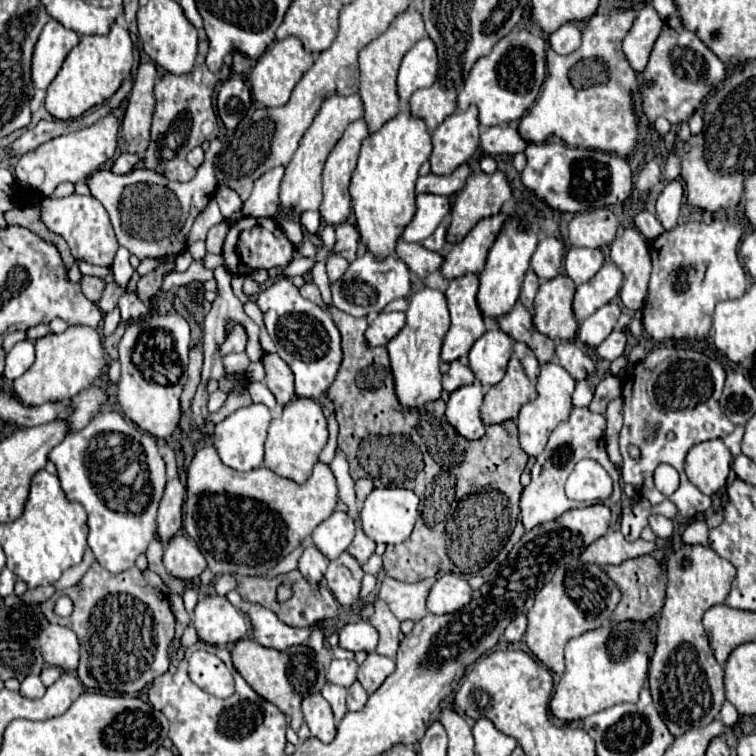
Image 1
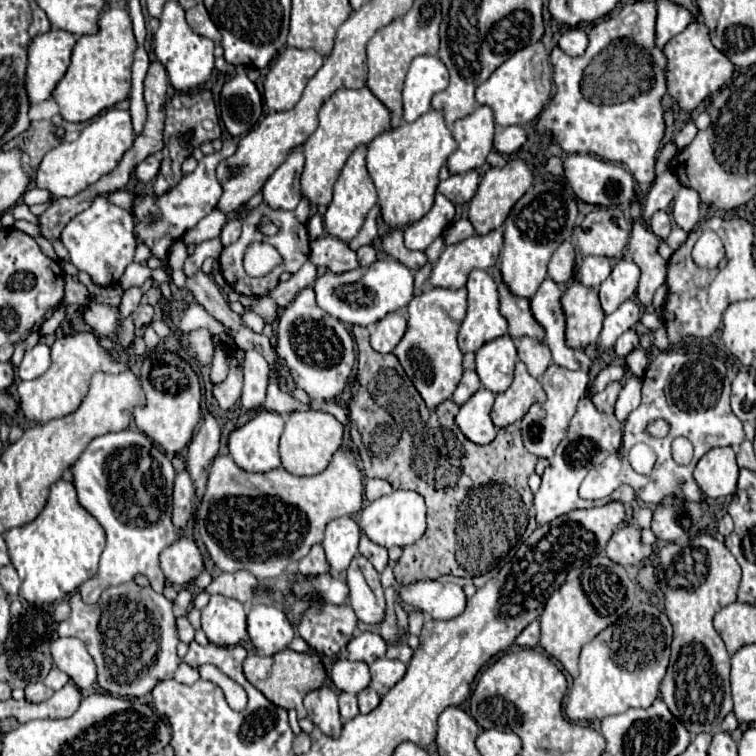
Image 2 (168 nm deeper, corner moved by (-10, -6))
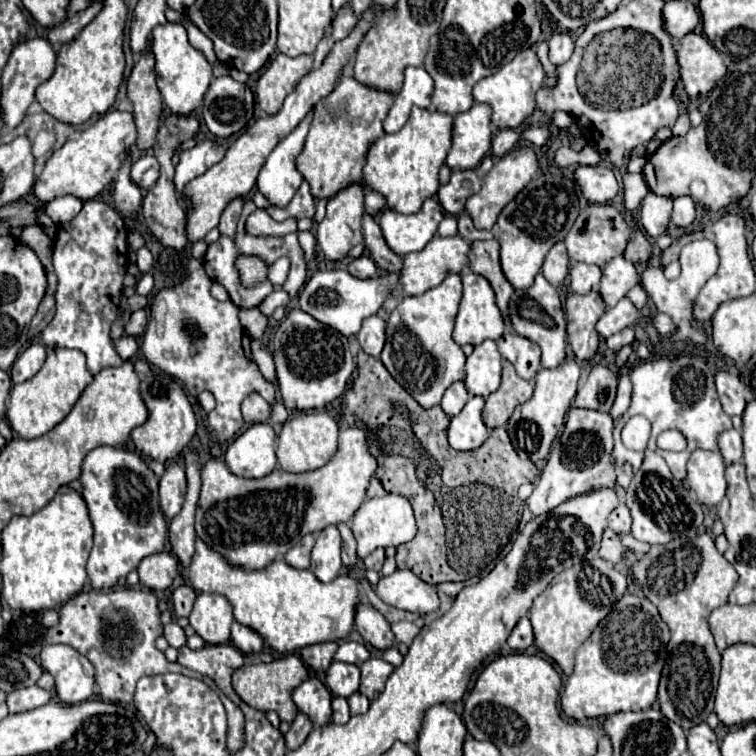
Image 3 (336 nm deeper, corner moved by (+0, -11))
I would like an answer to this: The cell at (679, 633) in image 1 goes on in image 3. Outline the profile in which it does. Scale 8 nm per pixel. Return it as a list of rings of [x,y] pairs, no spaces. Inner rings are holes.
[[[708,533],[698,535],[686,547],[678,547],[678,539],[672,539],[666,545],[652,545],[650,551],[642,559],[632,563],[630,571],[636,577],[636,581],[642,585],[642,591],[644,591],[646,599],[656,605],[656,609],[660,611],[662,619],[668,623],[670,633],[672,633],[670,643],[668,643],[670,659],[668,659],[668,663],[662,671],[660,689],[658,689],[660,711],[670,721],[678,723],[684,731],[688,731],[692,725],[704,723],[708,713],[714,709],[714,695],[716,695],[718,675],[720,675],[720,651],[716,649],[714,637],[708,629],[708,617],[716,607],[720,607],[728,601],[728,593],[736,585],[738,573],[726,561],[726,557],[716,549],[714,539]]]

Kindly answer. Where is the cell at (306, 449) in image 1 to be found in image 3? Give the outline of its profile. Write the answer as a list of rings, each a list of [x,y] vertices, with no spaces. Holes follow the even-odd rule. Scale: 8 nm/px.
[[[300,413],[288,419],[278,435],[278,463],[288,473],[314,471],[338,451],[338,423],[328,413]]]

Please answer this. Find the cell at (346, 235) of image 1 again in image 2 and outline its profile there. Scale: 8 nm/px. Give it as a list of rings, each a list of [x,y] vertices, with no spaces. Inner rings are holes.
[[[370,244],[368,246],[360,246],[356,254],[358,254],[360,266],[370,266],[376,260],[376,252],[374,252],[374,248]]]

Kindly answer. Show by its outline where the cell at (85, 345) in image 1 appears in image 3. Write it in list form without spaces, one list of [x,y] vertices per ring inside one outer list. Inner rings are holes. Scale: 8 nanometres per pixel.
[[[48,349],[44,367],[28,381],[14,385],[10,391],[10,403],[6,405],[6,417],[12,431],[22,439],[36,439],[56,427],[74,407],[82,391],[92,381],[86,369],[82,351],[76,349]]]

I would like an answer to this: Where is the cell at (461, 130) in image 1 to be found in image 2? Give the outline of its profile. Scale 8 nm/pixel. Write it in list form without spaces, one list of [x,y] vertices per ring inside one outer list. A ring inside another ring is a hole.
[[[478,106],[476,112],[452,124],[452,136],[458,144],[456,152],[448,158],[450,174],[476,170],[486,162],[492,150],[494,118],[488,106]]]

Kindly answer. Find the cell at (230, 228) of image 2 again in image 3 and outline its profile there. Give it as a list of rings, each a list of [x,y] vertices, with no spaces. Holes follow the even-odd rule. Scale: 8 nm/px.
[[[236,197],[236,199],[232,199],[232,203],[228,203],[228,207],[224,209],[224,213],[220,217],[220,225],[218,225],[222,235],[234,237],[236,223],[238,223],[238,217],[242,213],[242,205],[244,205],[244,197]]]

